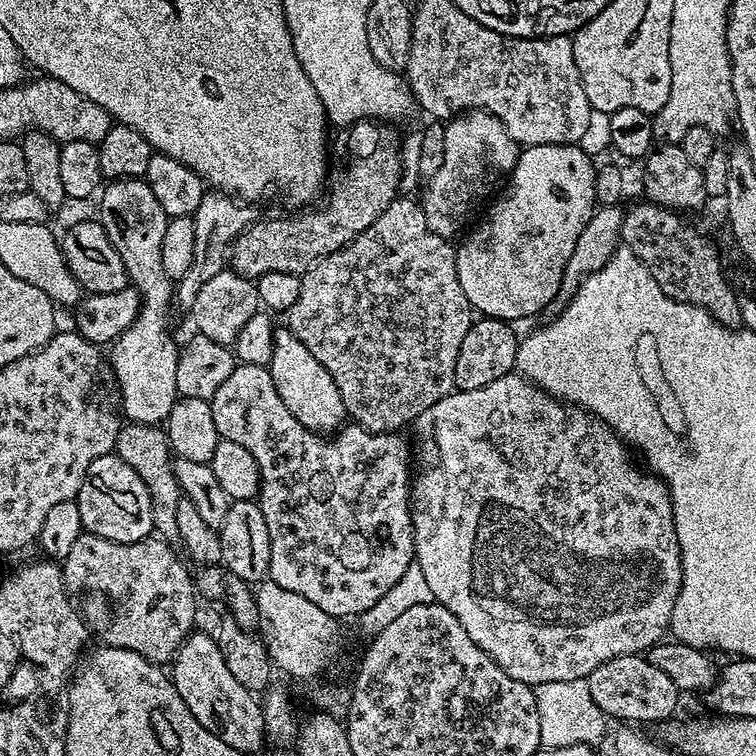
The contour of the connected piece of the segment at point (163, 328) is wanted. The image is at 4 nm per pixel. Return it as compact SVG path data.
M125 178L113 180L103 185L98 196L98 219L114 250L118 250L118 258L122 258L122 266L126 266L128 283L138 290L140 309L138 318L110 345L110 363L116 375L116 385L120 388L122 412L131 423L163 425L167 421L170 410L178 399L176 383L178 382L178 358L180 348L178 340L172 337L172 328L168 323L174 313L174 281L162 270L162 237L166 235L166 226L170 217L158 206L158 198L150 190L143 178Z

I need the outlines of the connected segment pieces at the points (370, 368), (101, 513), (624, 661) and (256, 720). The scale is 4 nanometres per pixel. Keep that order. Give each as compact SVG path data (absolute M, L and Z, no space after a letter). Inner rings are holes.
M408 194L401 195L394 202L390 202L388 209L370 225L362 234L358 234L346 246L342 246L325 260L320 260L309 272L300 277L298 299L294 306L286 313L286 327L301 340L302 346L330 370L330 378L334 378L334 386L338 386L338 394L342 394L344 411L355 423L361 424L368 432L400 432L411 425L434 402L446 398L456 388L454 382L454 362L458 362L458 350L462 347L462 338L466 338L466 330L474 322L472 303L462 294L462 286L458 282L456 269L456 248L447 240L443 240L426 222L424 205L419 199L411 200Z
M109 454L90 462L90 470L75 502L82 518L82 529L87 535L101 536L110 542L123 544L146 540L153 535L150 490L146 490L146 482L142 482L136 471L126 466L118 455Z
M640 654L610 658L610 662L602 662L602 666L598 666L598 670L590 673L586 679L595 705L613 721L624 720L620 722L631 722L636 726L659 725L675 713L672 711L675 710L676 703L682 700L682 694L674 682Z
M193 631L184 639L184 645L176 652L176 659L171 661L170 675L172 684L178 690L182 702L226 746L234 746L242 754L256 752L266 744L264 734L264 710L257 693L246 690L234 674L230 674L230 666L226 666L226 658L222 658L222 650L215 635Z

